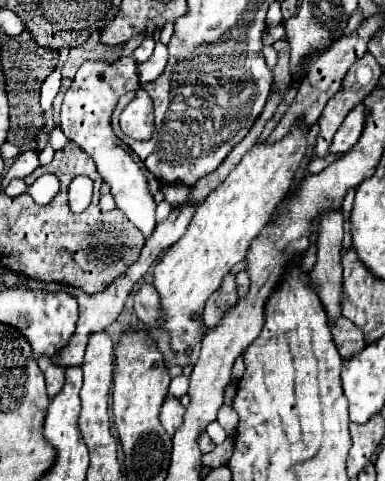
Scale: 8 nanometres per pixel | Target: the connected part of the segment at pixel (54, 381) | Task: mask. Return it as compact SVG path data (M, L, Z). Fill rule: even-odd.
M40 357L38 366L45 376L47 394L52 399L63 387L65 381L65 368L56 366L50 358Z

